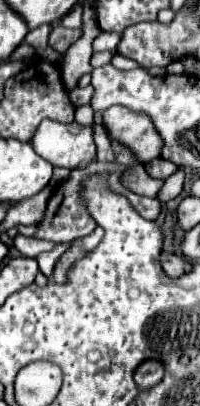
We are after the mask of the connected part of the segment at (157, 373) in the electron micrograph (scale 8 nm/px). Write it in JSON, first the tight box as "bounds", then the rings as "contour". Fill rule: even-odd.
{"bounds":[135,361,163,389],"contour":[[[145,361],[137,371],[135,371],[135,381],[141,389],[147,389],[155,383],[159,383],[163,377],[163,365],[159,361]]]}

